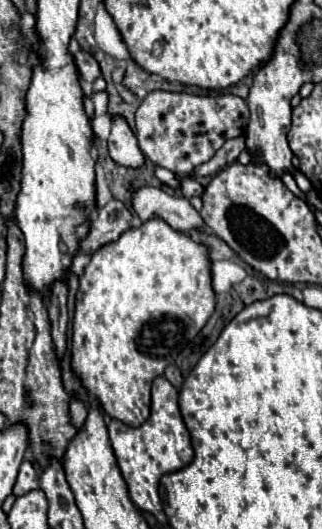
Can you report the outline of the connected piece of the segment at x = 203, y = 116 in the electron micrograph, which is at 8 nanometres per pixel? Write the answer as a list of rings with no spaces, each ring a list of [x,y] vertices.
[[[151,91],[135,113],[135,135],[145,157],[149,157],[155,165],[185,177],[191,175],[195,167],[207,163],[227,139],[243,135],[247,121],[249,107],[245,99],[237,95],[227,93],[217,97],[201,97],[189,93]]]

